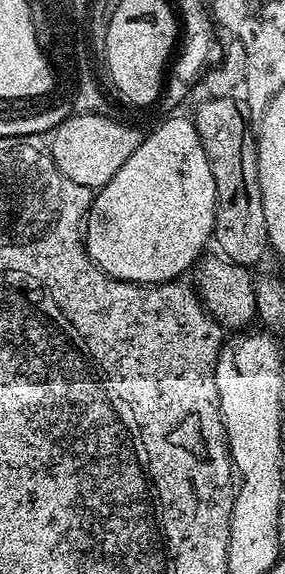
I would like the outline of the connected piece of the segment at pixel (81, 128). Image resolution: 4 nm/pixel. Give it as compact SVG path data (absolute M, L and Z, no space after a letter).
M82 113L76 117L66 117L51 133L52 146L50 153L53 162L70 178L70 182L78 182L78 186L98 190L122 170L126 158L138 150L142 132L123 124L123 119L102 117L98 113Z

